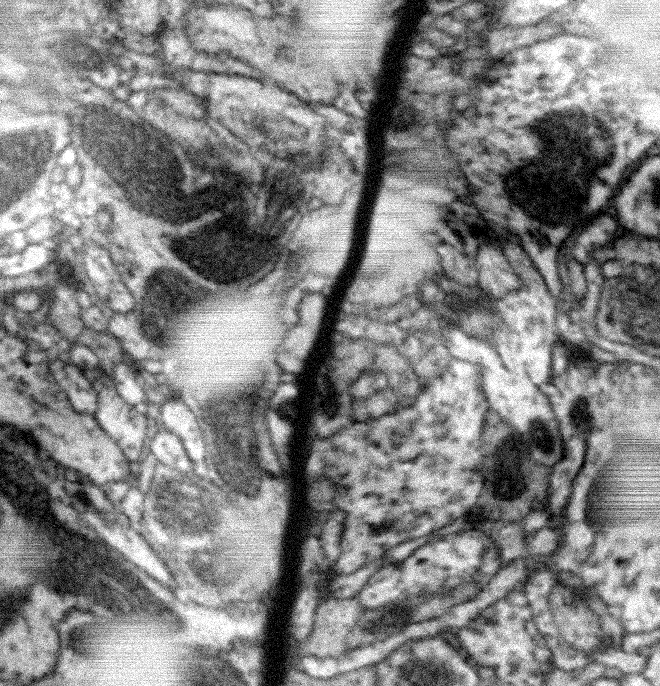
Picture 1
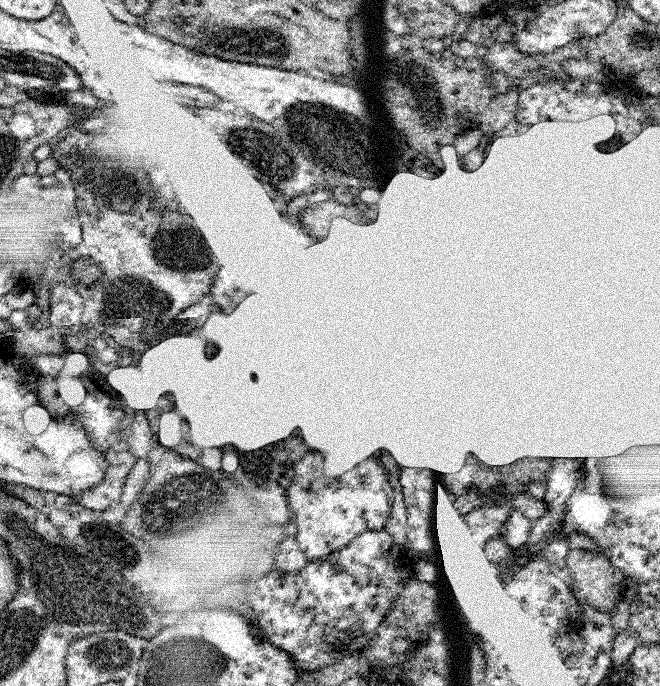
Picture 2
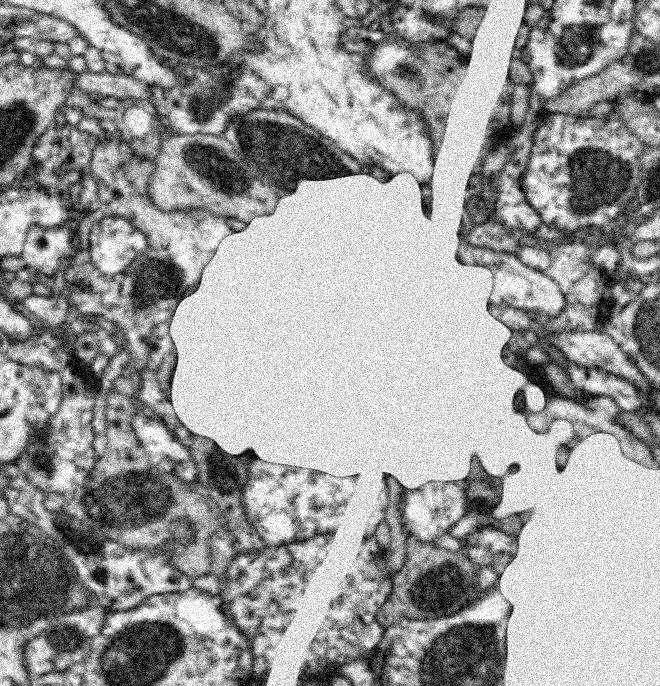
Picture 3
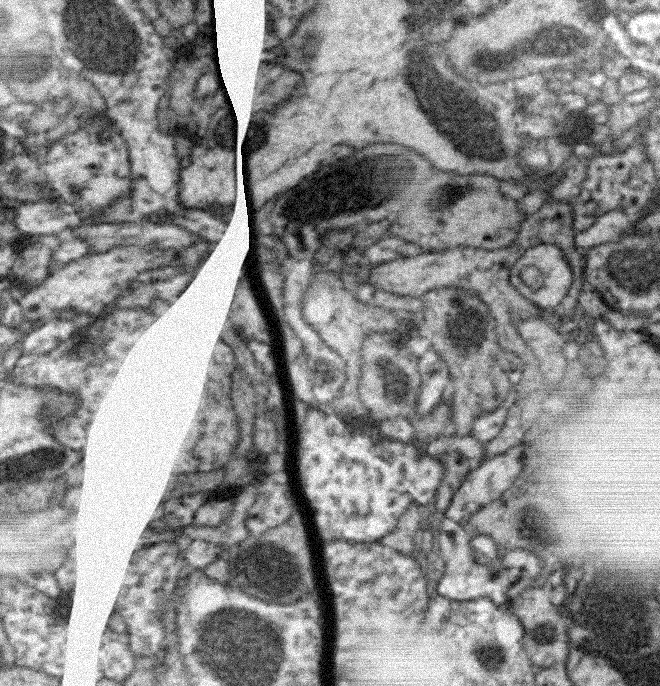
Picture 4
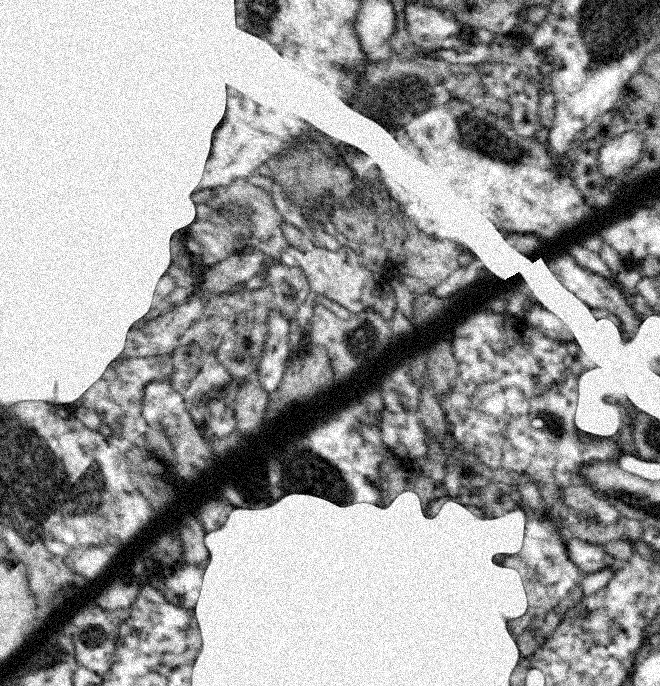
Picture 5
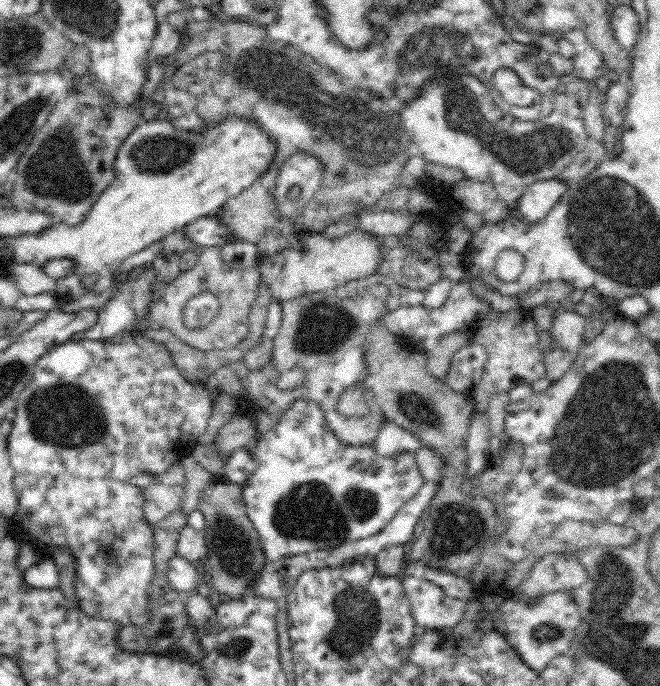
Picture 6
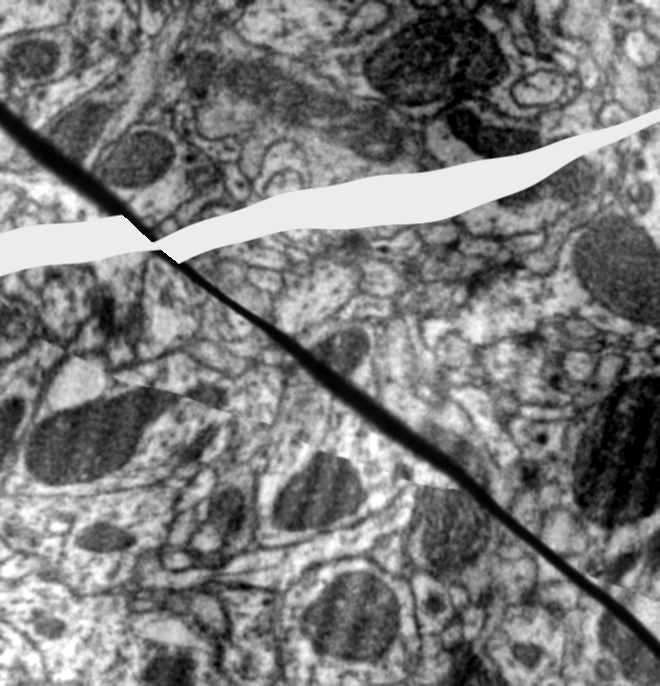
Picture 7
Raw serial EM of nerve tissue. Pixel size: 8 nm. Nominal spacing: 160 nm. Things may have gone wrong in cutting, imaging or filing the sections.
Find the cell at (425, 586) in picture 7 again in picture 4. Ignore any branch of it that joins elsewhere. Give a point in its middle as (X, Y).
(461, 580)

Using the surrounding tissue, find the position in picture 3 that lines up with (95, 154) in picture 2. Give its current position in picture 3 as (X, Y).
(113, 123)

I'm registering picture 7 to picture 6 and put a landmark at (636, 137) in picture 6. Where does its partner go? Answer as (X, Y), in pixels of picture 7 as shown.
(642, 175)

